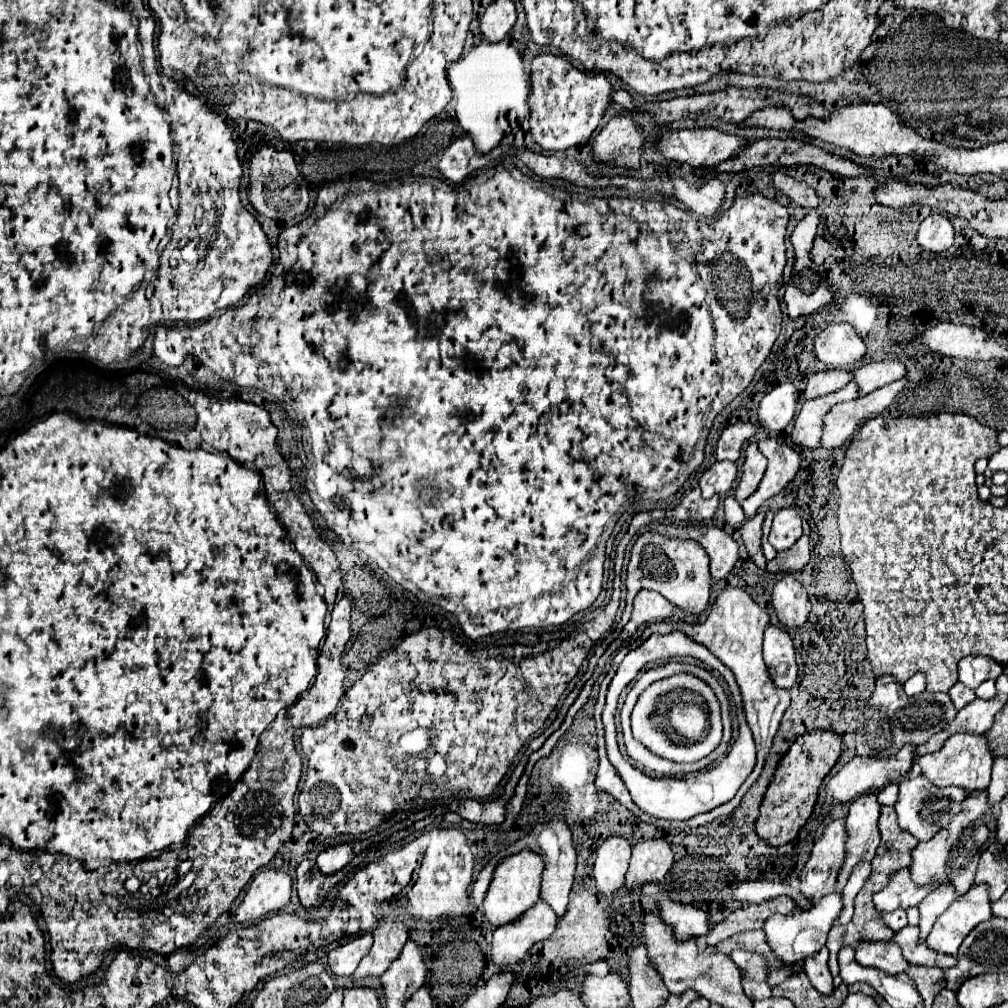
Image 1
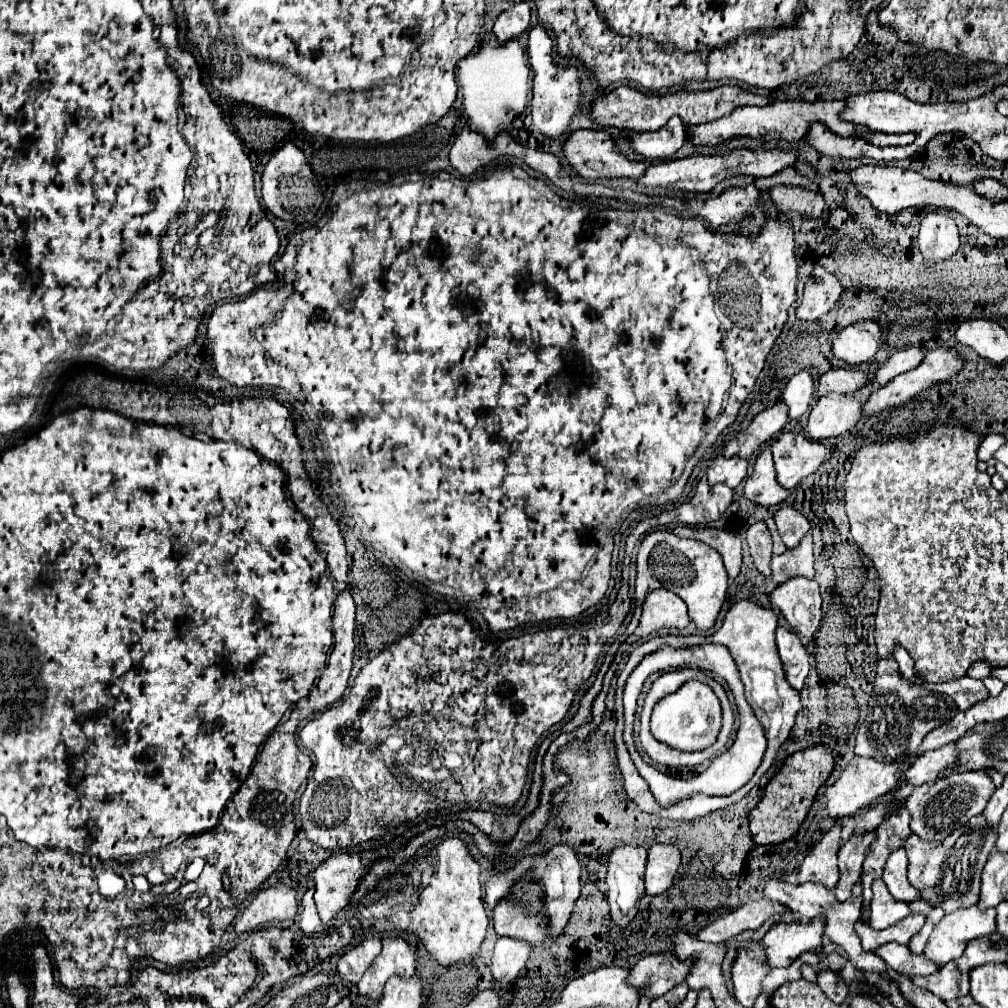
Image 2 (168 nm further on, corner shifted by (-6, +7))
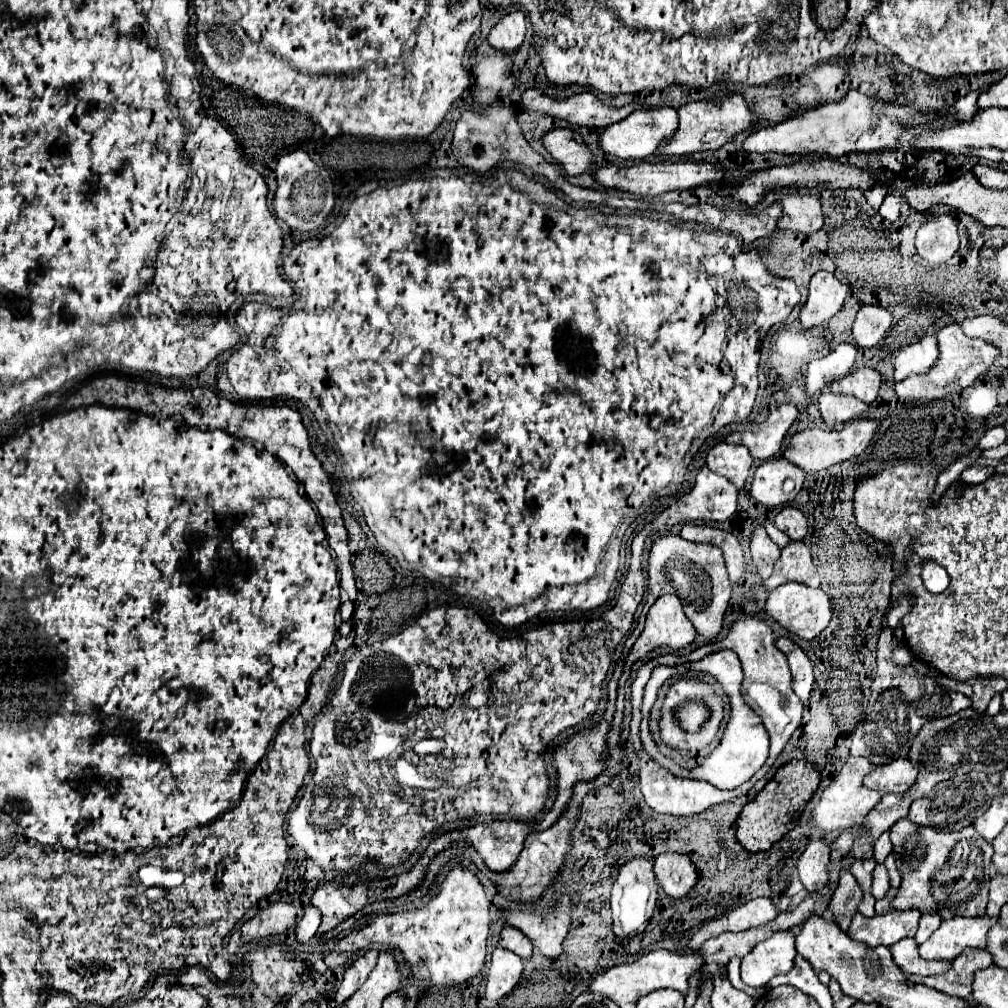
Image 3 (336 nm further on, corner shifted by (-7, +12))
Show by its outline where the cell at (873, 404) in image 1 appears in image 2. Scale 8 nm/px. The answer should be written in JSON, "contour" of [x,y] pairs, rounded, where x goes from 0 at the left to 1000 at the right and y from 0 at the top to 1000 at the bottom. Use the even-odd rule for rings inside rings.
{"contour":[[[946,344],[923,346],[923,348],[919,350],[917,358],[915,358],[907,368],[901,368],[901,370],[897,370],[897,372],[891,372],[891,374],[885,376],[881,382],[869,386],[869,388],[863,392],[861,400],[857,402],[857,412],[869,412],[869,410],[873,410],[873,408],[879,406],[879,404],[897,402],[897,400],[901,400],[905,394],[909,394],[913,388],[942,378],[942,376],[944,376],[946,372],[950,372],[954,366],[956,366],[956,352],[950,350]]]}

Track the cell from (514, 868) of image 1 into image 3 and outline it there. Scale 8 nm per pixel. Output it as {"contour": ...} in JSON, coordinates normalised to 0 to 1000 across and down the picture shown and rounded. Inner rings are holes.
{"contour":[[[501,919],[497,923],[497,929],[495,929],[495,937],[503,942],[509,942],[511,946],[515,946],[517,950],[525,950],[527,944],[529,944],[529,935],[513,921],[509,919]]]}

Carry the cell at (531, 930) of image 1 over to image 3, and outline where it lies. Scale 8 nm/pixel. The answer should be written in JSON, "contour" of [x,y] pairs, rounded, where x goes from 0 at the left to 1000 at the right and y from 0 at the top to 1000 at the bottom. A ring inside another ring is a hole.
{"contour":[[[493,938],[489,942],[487,958],[483,962],[483,990],[495,992],[503,984],[509,982],[515,968],[519,964],[519,950],[515,950],[507,942],[499,942],[499,938]]]}

